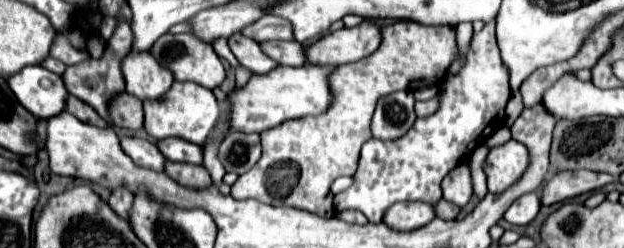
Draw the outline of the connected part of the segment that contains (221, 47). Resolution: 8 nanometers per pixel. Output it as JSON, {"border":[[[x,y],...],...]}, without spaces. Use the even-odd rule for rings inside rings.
{"border":[[[217,39],[213,45],[211,45],[213,49],[215,49],[215,53],[219,55],[219,57],[223,57],[223,59],[227,59],[233,67],[237,67],[239,65],[239,61],[235,59],[235,55],[231,53],[231,49],[229,49],[229,45],[227,45],[227,39]]]}

